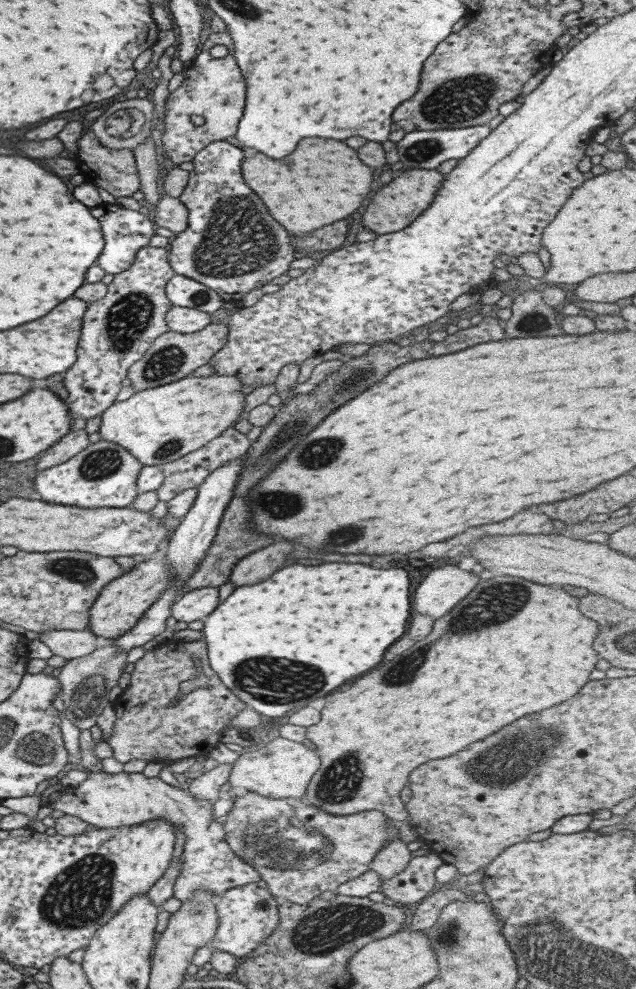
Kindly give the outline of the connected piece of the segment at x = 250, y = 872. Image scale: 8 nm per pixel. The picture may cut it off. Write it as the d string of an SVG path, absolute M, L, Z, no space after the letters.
M87 772L85 780L76 786L65 786L59 790L55 802L46 804L56 815L75 816L90 828L115 829L138 826L153 820L167 822L174 831L181 828L185 836L181 858L181 871L173 883L173 898L180 902L190 900L195 890L207 890L219 896L222 892L243 884L256 883L259 873L245 863L239 855L231 851L225 843L225 832L221 820L212 818L211 801L197 799L183 785L173 787L158 777L147 778L142 772L127 774L107 774L107 772Z

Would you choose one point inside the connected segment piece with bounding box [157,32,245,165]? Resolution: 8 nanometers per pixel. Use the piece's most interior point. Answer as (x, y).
(212, 88)

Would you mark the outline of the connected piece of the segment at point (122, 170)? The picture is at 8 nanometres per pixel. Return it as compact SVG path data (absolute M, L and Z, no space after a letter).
M89 128L77 140L77 158L79 168L83 168L81 172L85 181L94 182L95 186L100 186L115 199L118 196L131 196L139 189L140 180L133 153L126 148L113 149L99 144L99 140Z

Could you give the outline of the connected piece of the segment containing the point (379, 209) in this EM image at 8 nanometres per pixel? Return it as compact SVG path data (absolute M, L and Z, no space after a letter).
M409 169L396 173L390 182L381 186L377 194L371 196L365 212L361 214L361 226L375 235L385 235L406 228L421 212L426 211L442 182L443 175L435 169Z

